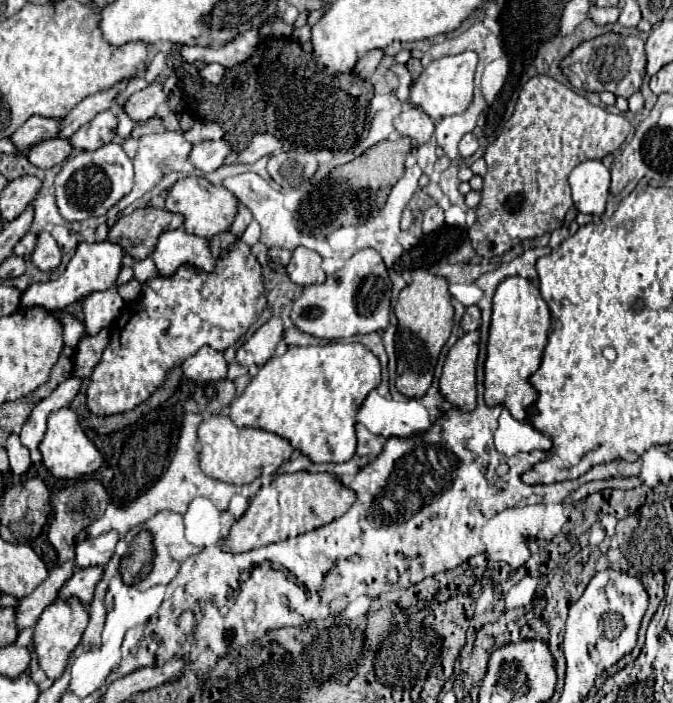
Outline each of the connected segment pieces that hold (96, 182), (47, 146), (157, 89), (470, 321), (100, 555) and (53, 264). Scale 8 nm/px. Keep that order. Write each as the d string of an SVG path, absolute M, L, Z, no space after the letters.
M107 143L95 151L71 155L55 177L55 201L67 221L85 221L105 215L121 197L133 189L133 161L119 143Z
M45 139L37 143L29 153L27 159L41 169L49 169L55 165L61 165L69 155L73 153L73 147L67 139Z
M161 73L149 87L145 87L143 91L135 93L129 99L129 103L125 105L125 111L133 121L153 117L155 111L167 103L167 95L163 93L163 83L167 81L167 77L169 77L169 73Z
M477 305L467 307L467 311L465 311L463 319L461 319L461 327L465 331L475 331L479 325L481 325L481 311L479 311L479 307Z
M109 531L105 535L99 535L95 539L85 539L77 545L75 553L75 565L77 567L93 567L93 565L105 565L115 553L115 545L119 541L117 531Z
M39 233L37 247L31 255L31 261L37 265L39 271L53 271L61 263L61 249L57 241L49 233Z

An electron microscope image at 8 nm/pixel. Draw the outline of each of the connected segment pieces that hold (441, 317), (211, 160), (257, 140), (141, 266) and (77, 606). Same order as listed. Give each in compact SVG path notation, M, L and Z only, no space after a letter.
M423 268L413 271L409 287L405 287L397 299L395 315L399 319L397 349L397 389L407 397L423 397L433 381L435 365L441 347L447 343L453 329L453 305L449 283L445 277L437 277Z
M203 141L193 145L189 153L189 161L201 171L215 171L223 165L225 157L231 153L229 143L221 141Z
M255 135L251 143L239 153L237 163L255 163L263 155L271 155L275 149L281 149L281 143L273 135Z
M147 257L147 259L143 259L143 261L137 261L137 263L133 265L133 271L135 271L135 279L137 279L139 283L145 283L147 279L159 275L159 271L157 271L157 267L155 267L155 263L153 263L151 257Z
M71 597L65 601L57 599L41 613L41 617L35 625L33 643L35 643L35 651L39 655L39 665L49 679L59 679L63 675L63 671L67 667L67 659L73 653L73 649L79 645L87 623L89 623L89 613L77 597Z

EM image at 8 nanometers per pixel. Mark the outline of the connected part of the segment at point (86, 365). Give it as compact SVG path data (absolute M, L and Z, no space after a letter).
M101 329L99 335L83 335L75 349L75 377L91 377L95 365L101 361L105 347L109 345L109 331Z

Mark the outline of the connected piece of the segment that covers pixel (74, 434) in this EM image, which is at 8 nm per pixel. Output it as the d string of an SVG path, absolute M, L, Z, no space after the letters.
M63 407L63 409L49 413L47 433L39 445L39 451L43 453L43 465L59 479L79 479L83 475L95 473L103 465L103 457L101 457L99 449L85 435L83 427L79 425L77 413L69 407Z

